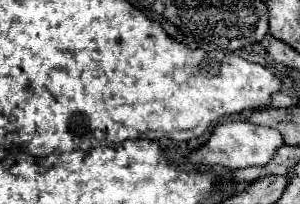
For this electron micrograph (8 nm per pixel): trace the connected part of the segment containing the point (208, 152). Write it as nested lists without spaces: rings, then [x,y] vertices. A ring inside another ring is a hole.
[[[228,121],[214,129],[210,141],[198,151],[194,151],[190,155],[190,161],[204,163],[204,165],[220,165],[228,169],[244,169],[254,165],[266,165],[282,145],[284,145],[284,139],[276,129],[252,125],[248,121]]]

